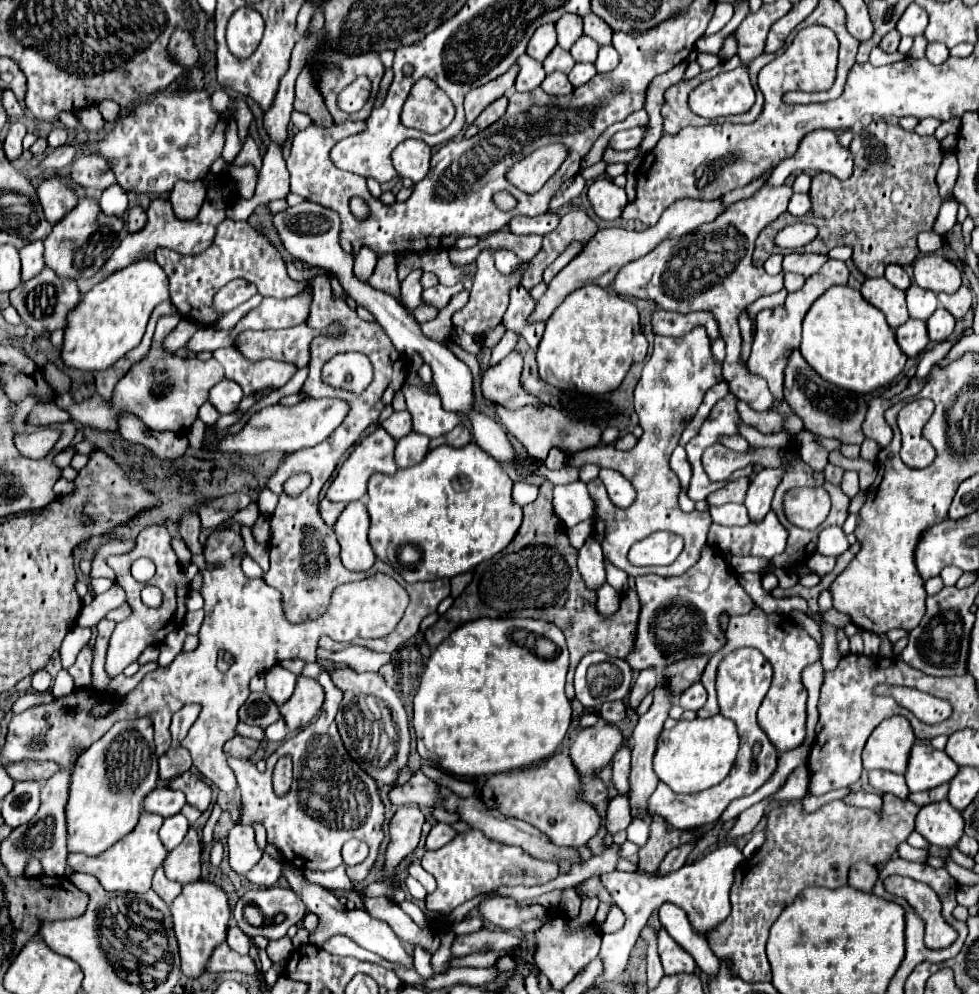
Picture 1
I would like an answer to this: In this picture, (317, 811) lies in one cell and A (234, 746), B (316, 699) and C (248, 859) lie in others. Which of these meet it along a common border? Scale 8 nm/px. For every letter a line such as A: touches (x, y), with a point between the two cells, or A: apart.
A: touches (239, 758)
B: touches (320, 708)
C: touches (245, 824)

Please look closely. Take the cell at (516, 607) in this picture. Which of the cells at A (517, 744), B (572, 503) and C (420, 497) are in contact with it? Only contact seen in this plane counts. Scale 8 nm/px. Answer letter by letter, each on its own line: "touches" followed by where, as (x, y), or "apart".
A: touches (527, 618)
B: touches (553, 509)
C: touches (507, 545)

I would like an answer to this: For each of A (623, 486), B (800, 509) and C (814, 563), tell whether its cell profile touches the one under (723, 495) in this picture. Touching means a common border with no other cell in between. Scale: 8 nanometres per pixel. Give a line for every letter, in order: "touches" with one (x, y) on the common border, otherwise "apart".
A: apart
B: apart
C: apart

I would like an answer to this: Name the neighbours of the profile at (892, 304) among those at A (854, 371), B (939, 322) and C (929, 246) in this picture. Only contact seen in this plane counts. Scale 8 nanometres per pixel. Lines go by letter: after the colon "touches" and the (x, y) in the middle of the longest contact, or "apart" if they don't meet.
A: touches (877, 308)
B: apart
C: apart

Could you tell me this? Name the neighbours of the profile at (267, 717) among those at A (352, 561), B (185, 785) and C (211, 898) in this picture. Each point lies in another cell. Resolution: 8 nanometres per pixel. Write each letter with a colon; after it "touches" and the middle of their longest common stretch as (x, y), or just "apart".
A: apart
B: apart
C: apart

